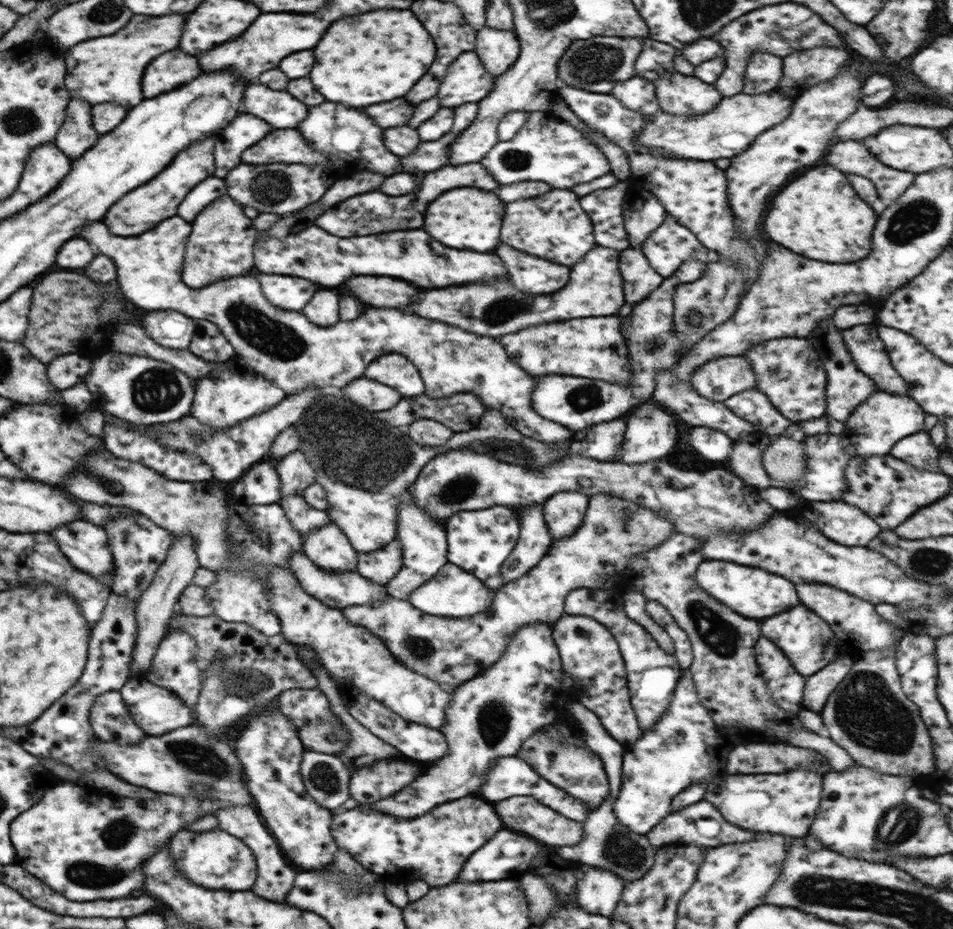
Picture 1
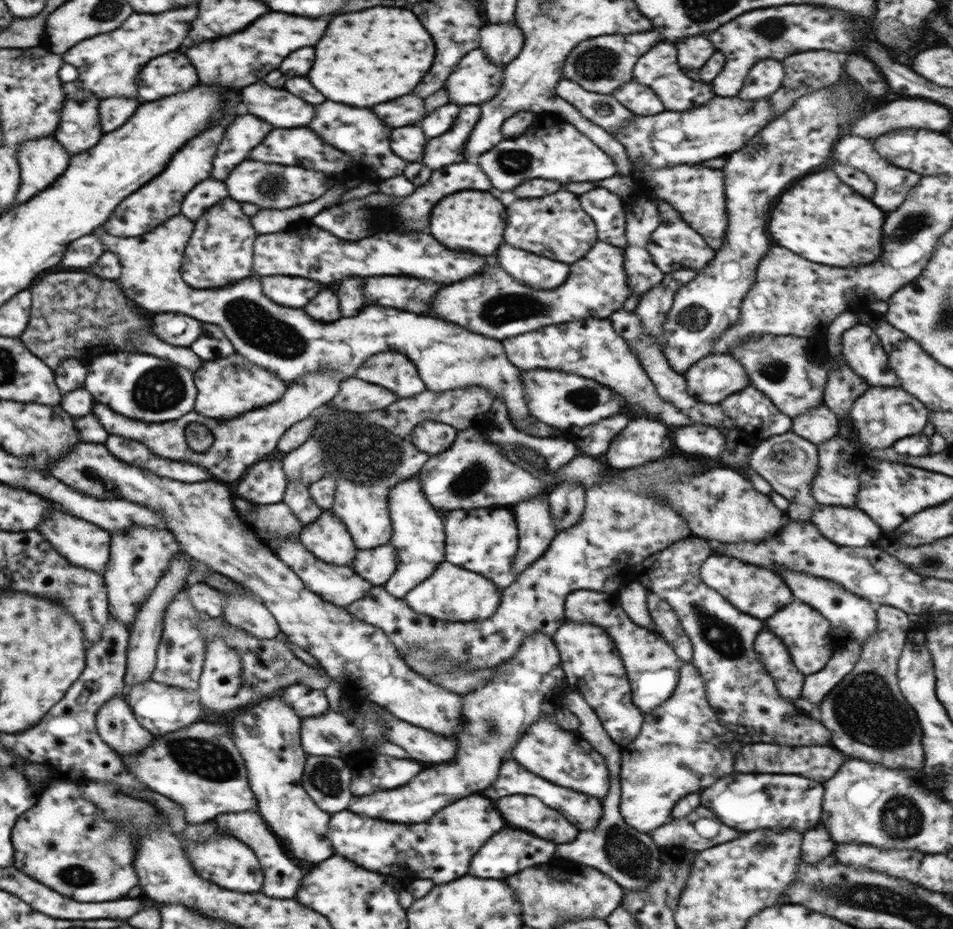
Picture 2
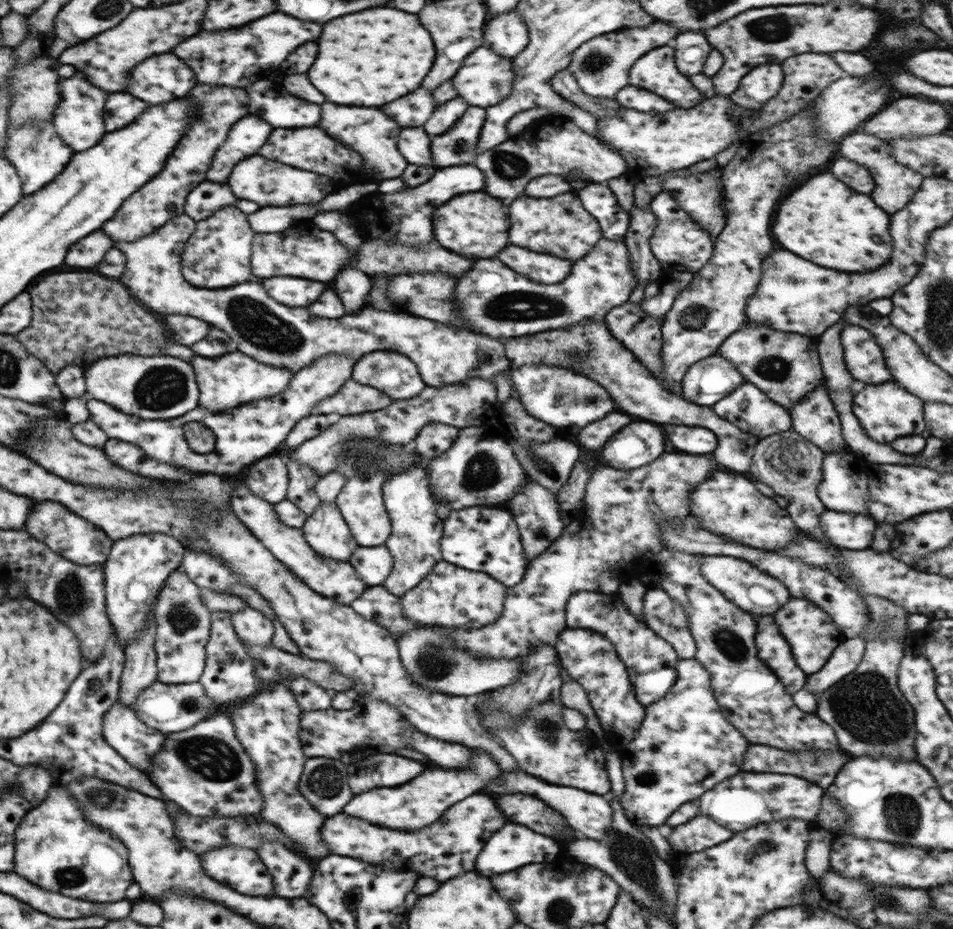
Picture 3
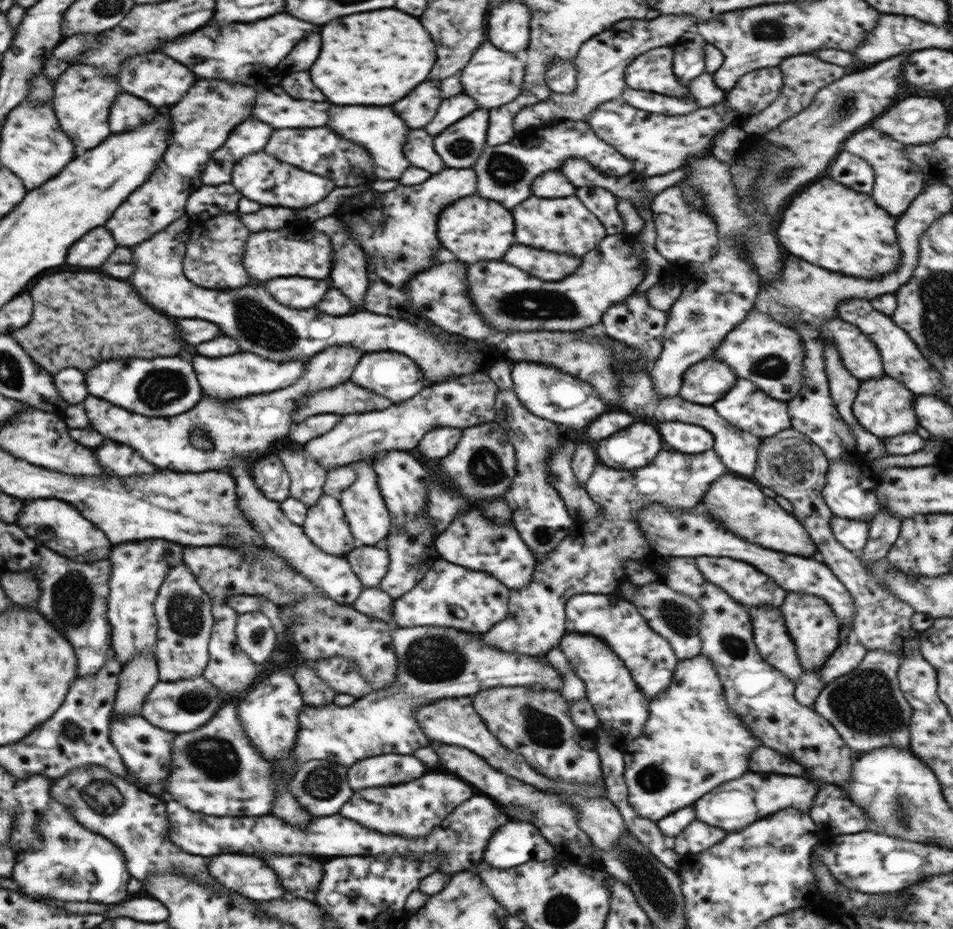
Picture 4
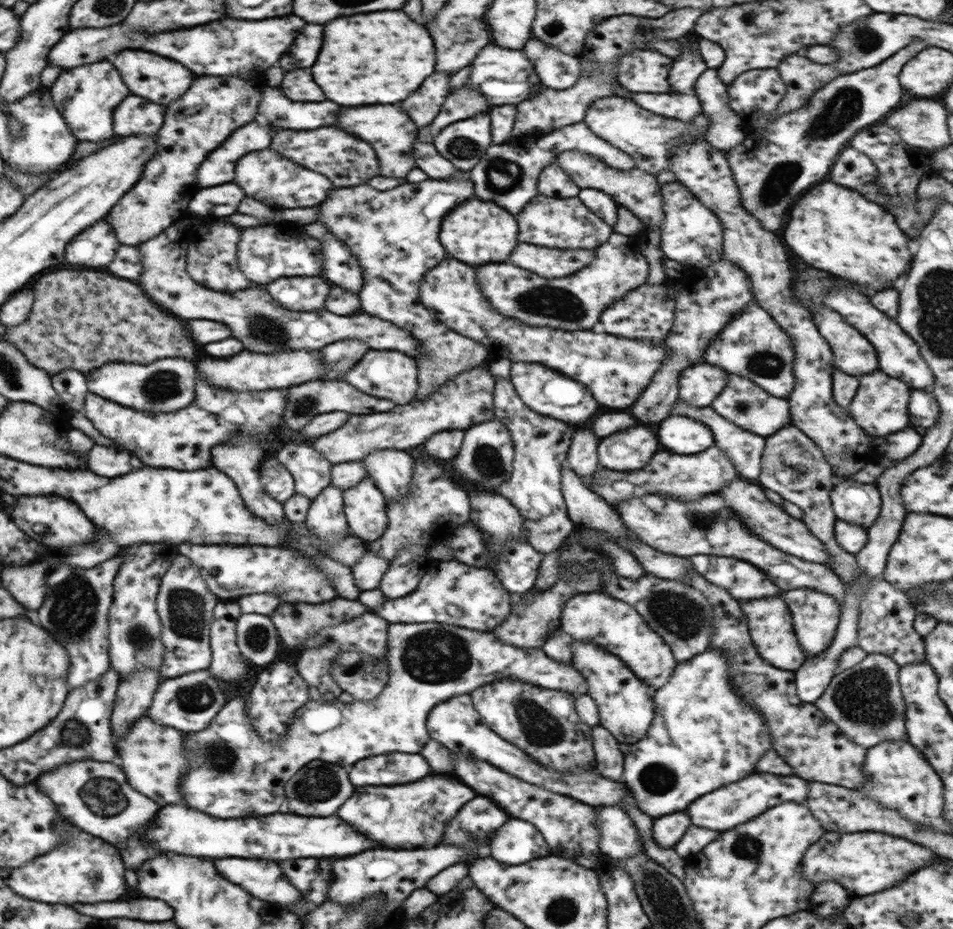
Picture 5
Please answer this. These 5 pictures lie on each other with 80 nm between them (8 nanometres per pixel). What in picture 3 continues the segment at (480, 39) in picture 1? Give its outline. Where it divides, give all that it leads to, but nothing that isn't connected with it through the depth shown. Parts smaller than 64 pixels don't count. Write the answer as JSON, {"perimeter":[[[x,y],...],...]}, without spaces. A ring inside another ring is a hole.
{"perimeter":[[[516,8],[506,14],[489,17],[484,30],[483,46],[499,54],[502,58],[514,58],[529,43],[528,28],[521,17],[521,13]]]}

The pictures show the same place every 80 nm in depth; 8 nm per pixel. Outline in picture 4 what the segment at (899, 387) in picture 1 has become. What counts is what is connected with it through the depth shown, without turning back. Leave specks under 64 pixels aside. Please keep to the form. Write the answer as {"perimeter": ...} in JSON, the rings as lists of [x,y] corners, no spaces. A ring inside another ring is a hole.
{"perimeter":[[[836,314],[821,326],[820,332],[824,337],[834,338],[842,364],[852,376],[862,381],[885,375],[878,347],[858,327]]]}

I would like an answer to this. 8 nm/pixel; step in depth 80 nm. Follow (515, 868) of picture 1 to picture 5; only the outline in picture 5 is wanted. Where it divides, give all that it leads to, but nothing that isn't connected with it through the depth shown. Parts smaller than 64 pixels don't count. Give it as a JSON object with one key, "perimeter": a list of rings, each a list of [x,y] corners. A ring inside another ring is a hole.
{"perimeter":[[[508,820],[496,830],[490,856],[501,864],[524,864],[538,856],[550,855],[550,847],[542,834],[526,820]]]}

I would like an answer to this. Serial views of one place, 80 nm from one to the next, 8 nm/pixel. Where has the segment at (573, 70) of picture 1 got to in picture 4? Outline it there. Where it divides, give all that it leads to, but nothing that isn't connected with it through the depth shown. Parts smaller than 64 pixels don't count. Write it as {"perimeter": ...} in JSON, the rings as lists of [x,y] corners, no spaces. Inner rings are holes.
{"perimeter":[[[664,14],[652,20],[632,20],[624,19],[614,24],[614,26],[587,40],[579,48],[577,55],[572,59],[577,70],[577,87],[572,94],[562,94],[553,92],[548,100],[530,107],[524,107],[514,117],[513,132],[522,132],[530,127],[544,127],[563,121],[584,120],[586,115],[590,115],[598,106],[609,101],[618,101],[621,99],[622,91],[627,87],[624,80],[626,67],[641,54],[658,47],[674,46],[675,41],[680,39],[686,32],[694,29],[696,22],[691,14]]]}

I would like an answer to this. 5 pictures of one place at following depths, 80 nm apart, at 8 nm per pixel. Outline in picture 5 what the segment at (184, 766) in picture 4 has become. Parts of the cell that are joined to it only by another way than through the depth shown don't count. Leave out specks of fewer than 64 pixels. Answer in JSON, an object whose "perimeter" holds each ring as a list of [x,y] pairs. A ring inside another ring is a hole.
{"perimeter":[[[389,623],[387,638],[387,660],[389,681],[382,692],[369,701],[352,703],[332,701],[308,701],[300,707],[286,729],[285,736],[278,740],[262,740],[254,731],[246,716],[246,699],[242,696],[228,700],[221,711],[209,724],[209,728],[190,734],[185,740],[185,752],[189,755],[190,771],[181,776],[181,794],[187,807],[193,808],[214,818],[238,819],[271,815],[283,811],[286,802],[284,784],[300,769],[312,761],[324,761],[350,768],[358,760],[368,756],[378,756],[386,752],[406,752],[416,754],[428,742],[427,716],[436,704],[453,696],[471,694],[483,684],[495,680],[513,678],[549,690],[562,690],[573,695],[586,695],[588,685],[585,676],[569,662],[552,660],[543,649],[516,648],[504,644],[493,631],[480,632],[451,624]]]}

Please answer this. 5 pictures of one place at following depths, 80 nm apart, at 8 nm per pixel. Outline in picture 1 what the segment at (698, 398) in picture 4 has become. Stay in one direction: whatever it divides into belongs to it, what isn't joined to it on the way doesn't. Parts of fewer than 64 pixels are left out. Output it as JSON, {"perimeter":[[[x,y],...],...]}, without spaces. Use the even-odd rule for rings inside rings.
{"perimeter":[[[744,356],[708,360],[690,374],[690,378],[694,390],[714,402],[724,402],[757,385],[757,376]]]}

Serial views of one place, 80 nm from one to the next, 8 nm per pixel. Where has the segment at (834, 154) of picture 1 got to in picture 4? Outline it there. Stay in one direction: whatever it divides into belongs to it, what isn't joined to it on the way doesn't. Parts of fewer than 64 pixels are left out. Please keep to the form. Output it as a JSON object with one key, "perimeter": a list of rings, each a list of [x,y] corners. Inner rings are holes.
{"perimeter":[[[867,126],[861,131],[851,134],[843,144],[846,152],[863,158],[873,168],[876,180],[872,198],[880,208],[894,214],[896,218],[906,212],[914,198],[923,191],[928,179],[925,170],[910,162],[903,152],[905,145],[894,140],[888,134]]]}

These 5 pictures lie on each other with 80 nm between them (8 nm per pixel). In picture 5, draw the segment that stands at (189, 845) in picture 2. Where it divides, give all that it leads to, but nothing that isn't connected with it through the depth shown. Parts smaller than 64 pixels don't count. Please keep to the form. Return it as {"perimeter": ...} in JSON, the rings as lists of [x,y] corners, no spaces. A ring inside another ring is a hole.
{"perimeter":[[[234,857],[213,859],[213,865],[217,868],[217,872],[221,873],[226,880],[241,886],[246,892],[260,900],[271,903],[276,902],[276,904],[283,908],[289,908],[294,903],[306,901],[303,900],[300,891],[293,884],[290,886],[290,882],[286,882],[286,877],[283,875],[282,870],[280,870],[280,865],[274,864],[274,862]]]}

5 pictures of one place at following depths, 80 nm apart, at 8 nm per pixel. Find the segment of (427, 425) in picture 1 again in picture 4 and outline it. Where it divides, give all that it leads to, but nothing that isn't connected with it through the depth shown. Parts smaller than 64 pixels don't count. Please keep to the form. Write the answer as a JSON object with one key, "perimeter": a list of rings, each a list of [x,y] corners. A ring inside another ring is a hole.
{"perimeter":[[[438,427],[429,430],[420,440],[418,450],[426,459],[444,459],[454,452],[462,436],[459,428]]]}

